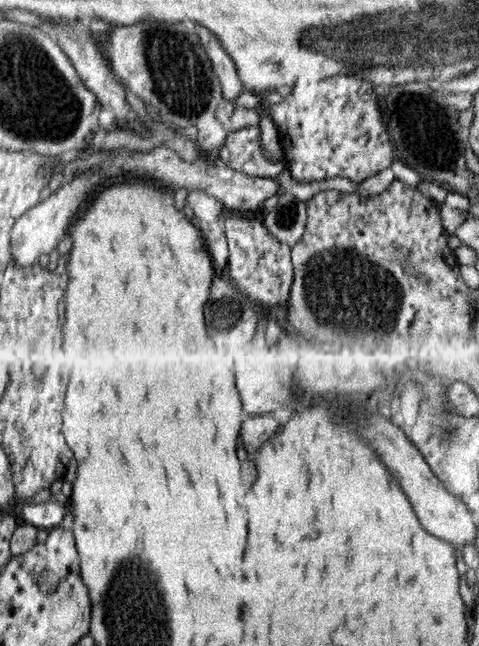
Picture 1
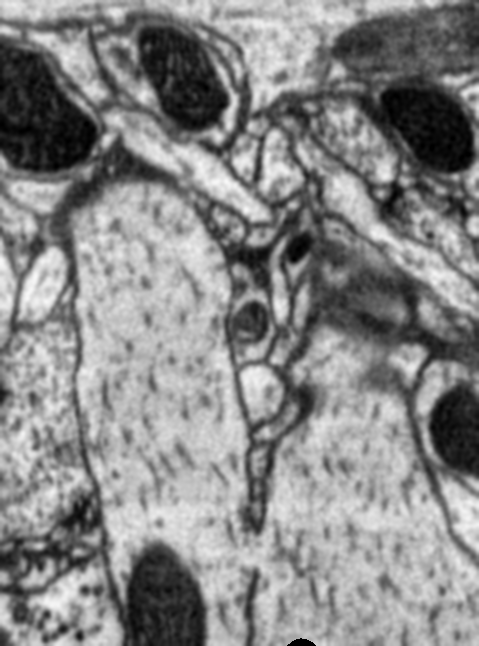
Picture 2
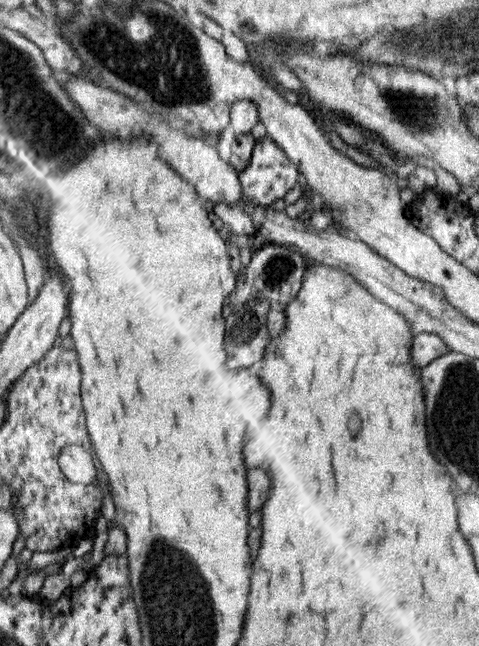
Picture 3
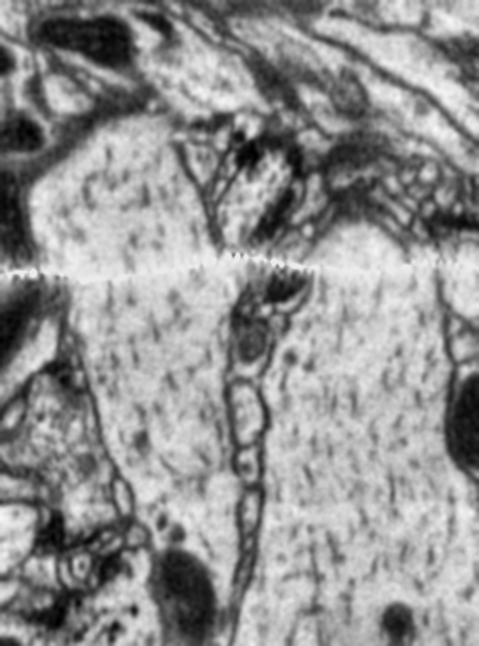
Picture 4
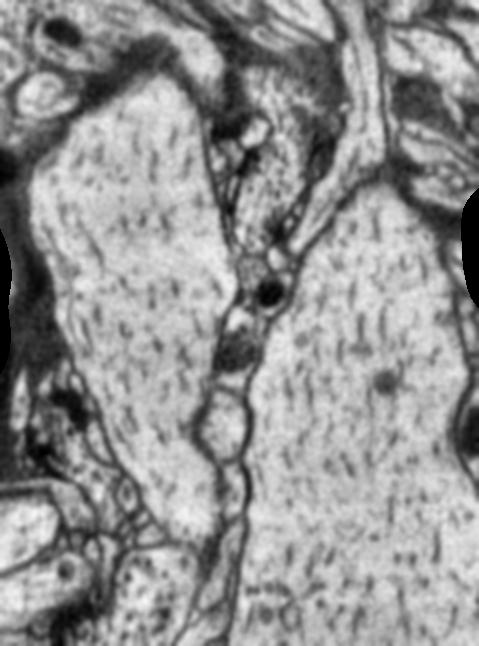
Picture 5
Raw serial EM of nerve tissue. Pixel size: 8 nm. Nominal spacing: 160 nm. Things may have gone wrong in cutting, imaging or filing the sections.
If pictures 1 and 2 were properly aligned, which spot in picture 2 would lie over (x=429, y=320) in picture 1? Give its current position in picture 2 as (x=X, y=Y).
(x=447, y=320)

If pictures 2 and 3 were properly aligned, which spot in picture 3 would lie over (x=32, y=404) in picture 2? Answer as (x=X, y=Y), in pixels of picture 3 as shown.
(x=36, y=409)

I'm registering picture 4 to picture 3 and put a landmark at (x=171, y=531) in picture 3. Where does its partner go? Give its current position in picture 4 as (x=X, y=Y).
(x=174, y=526)

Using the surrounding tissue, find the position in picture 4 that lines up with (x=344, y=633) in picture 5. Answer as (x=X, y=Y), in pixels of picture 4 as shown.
(x=351, y=633)

